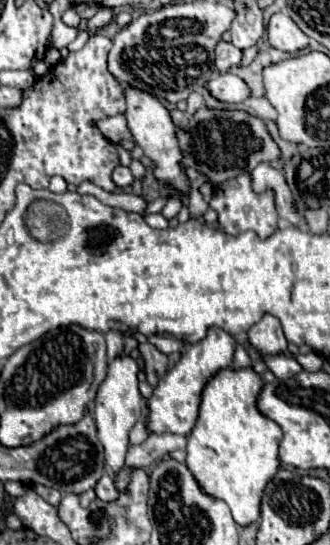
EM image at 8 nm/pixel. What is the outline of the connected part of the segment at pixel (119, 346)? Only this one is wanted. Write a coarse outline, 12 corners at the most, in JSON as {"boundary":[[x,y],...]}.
{"boundary":[[111,330],[107,338],[107,358],[123,352],[123,334]]}

